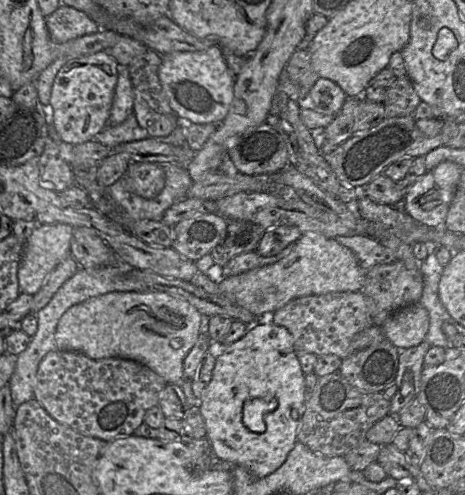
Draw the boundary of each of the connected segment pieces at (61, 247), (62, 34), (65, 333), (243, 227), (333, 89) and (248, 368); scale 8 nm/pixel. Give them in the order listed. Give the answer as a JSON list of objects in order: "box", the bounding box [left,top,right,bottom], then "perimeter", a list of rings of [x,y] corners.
[{"box":[18,224,74,296],"perimeter":[[[37,224],[25,241],[18,268],[20,293],[34,296],[46,277],[70,253],[74,227],[68,224]]]},{"box":[46,4,102,43],"perimeter":[[[64,4],[46,17],[46,25],[51,39],[56,43],[63,43],[102,30],[85,12]]]},{"box":[55,292,202,386],"perimeter":[[[111,292],[68,309],[58,322],[55,344],[58,350],[79,352],[94,360],[122,358],[136,361],[160,375],[167,385],[181,386],[183,361],[200,335],[201,320],[202,315],[190,303],[163,292]]]},{"box":[208,220,265,268],"perimeter":[[[228,220],[226,235],[208,254],[215,266],[223,268],[234,257],[255,251],[265,231],[244,220]]]},{"box":[302,77,347,115],"perimeter":[[[319,77],[308,95],[302,99],[307,107],[336,115],[341,110],[347,95],[336,82]]]},{"box":[198,320,307,478],"perimeter":[[[268,320],[248,325],[245,335],[217,351],[212,378],[202,392],[198,407],[206,424],[207,436],[216,456],[243,466],[262,478],[276,471],[295,446],[307,394],[305,375],[295,355],[294,341],[288,330]]]}]

